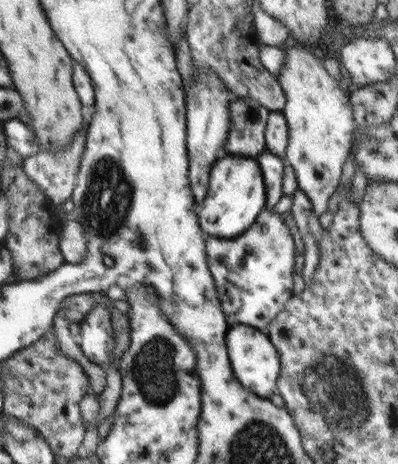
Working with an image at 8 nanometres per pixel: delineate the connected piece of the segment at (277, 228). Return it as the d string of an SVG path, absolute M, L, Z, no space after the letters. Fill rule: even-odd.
M264 209L255 224L237 238L205 237L207 267L215 280L215 291L229 327L245 324L267 332L268 325L287 307L293 294L295 244L285 219Z

